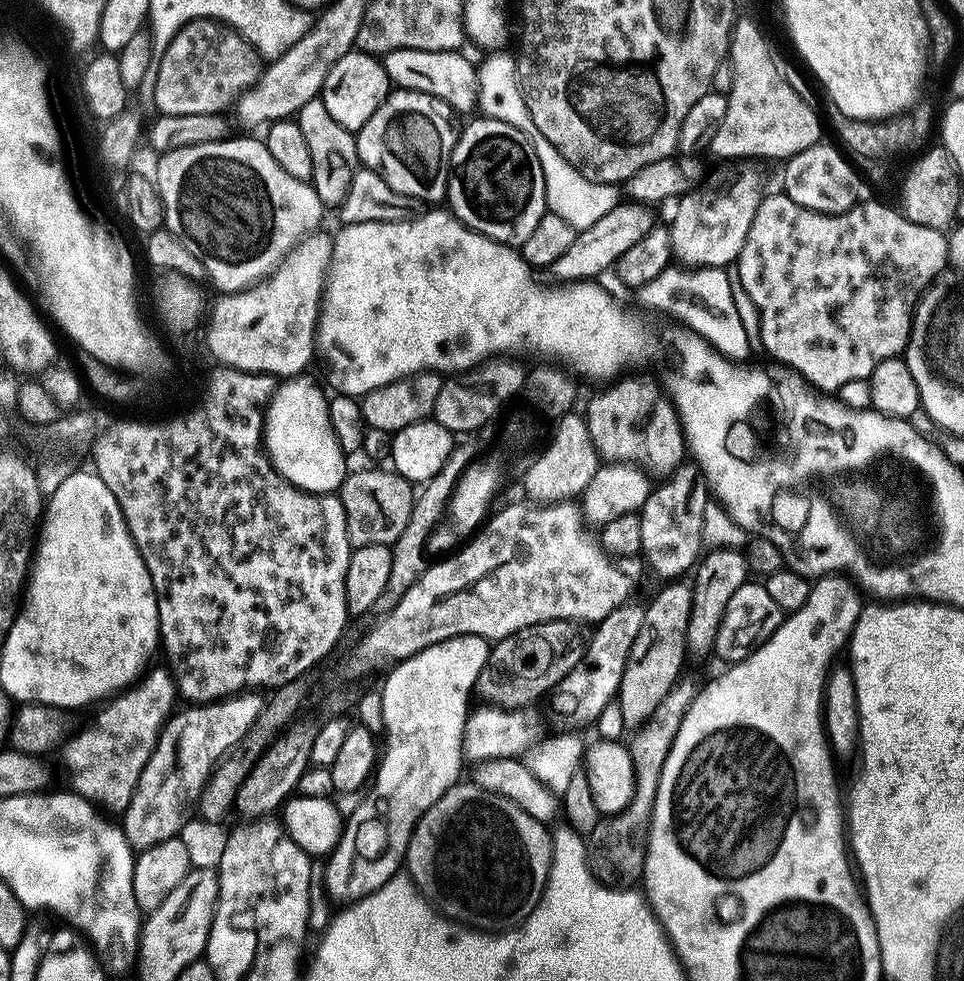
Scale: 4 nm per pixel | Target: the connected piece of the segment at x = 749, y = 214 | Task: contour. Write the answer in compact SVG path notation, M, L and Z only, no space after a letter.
M752 168L742 169L733 178L732 184L725 188L700 188L697 192L686 193L676 208L676 217L670 223L675 259L681 265L694 268L731 265L746 242L750 222L754 222L761 199L760 176Z

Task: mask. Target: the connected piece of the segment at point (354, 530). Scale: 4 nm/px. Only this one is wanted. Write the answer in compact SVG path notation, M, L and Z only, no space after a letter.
M349 471L338 489L344 507L348 543L353 548L379 544L392 546L410 520L414 492L408 489L411 488L409 481L388 472Z

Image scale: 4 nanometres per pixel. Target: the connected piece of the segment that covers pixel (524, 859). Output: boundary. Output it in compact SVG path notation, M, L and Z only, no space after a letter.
M457 782L446 790L446 794L442 794L442 798L438 798L438 802L434 802L426 809L420 820L417 820L416 828L412 832L408 849L404 855L406 872L408 868L409 873L407 872L407 875L410 877L416 891L428 901L429 905L439 915L455 922L457 925L469 930L479 930L485 934L499 934L515 930L532 913L534 906L538 906L540 895L544 892L544 887L548 881L548 871L552 865L553 837L553 833L548 831L549 829L545 825L541 824L539 820L530 818L530 814L526 814L526 810L522 810L514 802L510 802L493 792L488 792L485 788L479 788L475 782L468 782L468 784Z

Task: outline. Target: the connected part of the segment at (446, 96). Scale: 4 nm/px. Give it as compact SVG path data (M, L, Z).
M403 48L402 50L383 53L382 65L389 81L397 89L409 92L425 92L449 109L452 107L456 112L468 112L471 108L475 109L477 107L476 85L478 83L478 68L475 63L472 65L462 53L463 51L460 50L454 52L435 52L434 50L410 50L409 48Z

